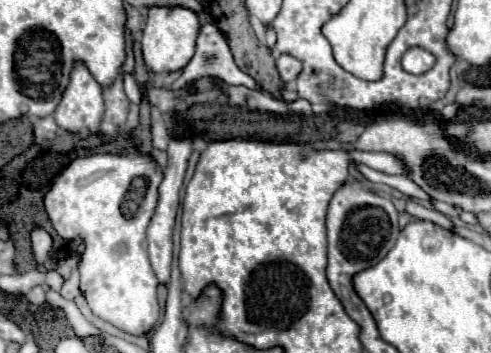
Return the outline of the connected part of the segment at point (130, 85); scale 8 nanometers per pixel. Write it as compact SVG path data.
M133 74L124 75L124 91L132 103L140 104L141 94Z

